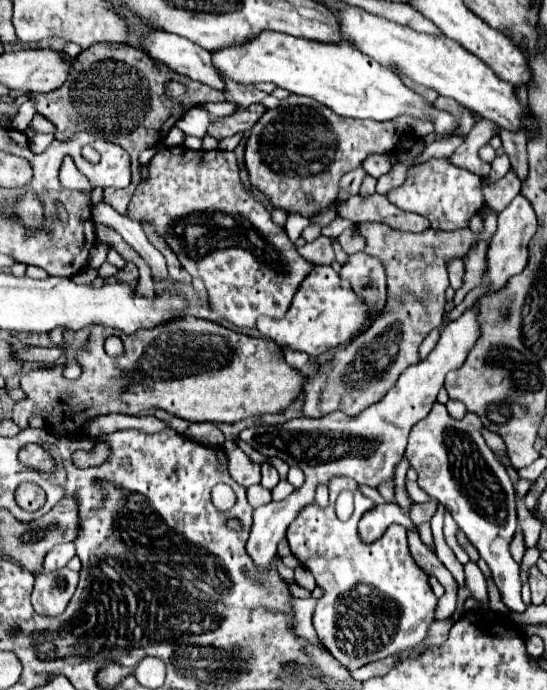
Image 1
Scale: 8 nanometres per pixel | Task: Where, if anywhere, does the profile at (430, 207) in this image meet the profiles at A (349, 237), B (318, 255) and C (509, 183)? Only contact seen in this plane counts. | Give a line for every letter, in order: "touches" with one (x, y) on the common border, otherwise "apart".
A: apart
B: apart
C: touches (482, 193)

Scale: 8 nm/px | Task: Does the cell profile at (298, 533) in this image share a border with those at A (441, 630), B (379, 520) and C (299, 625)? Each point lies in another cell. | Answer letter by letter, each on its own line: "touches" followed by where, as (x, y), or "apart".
A: touches (427, 632)
B: touches (384, 531)
C: touches (312, 623)

